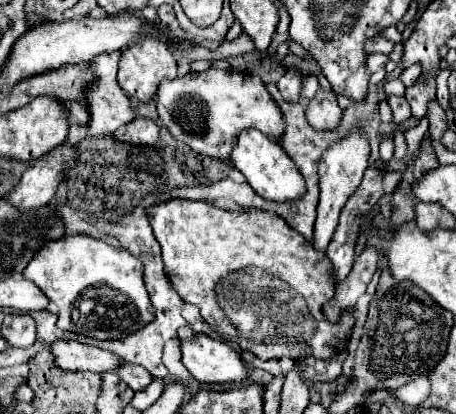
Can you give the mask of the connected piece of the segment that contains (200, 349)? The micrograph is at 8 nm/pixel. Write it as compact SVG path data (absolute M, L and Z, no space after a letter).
M197 334L193 342L181 344L183 364L199 382L231 384L249 378L249 370L237 350L227 342Z

